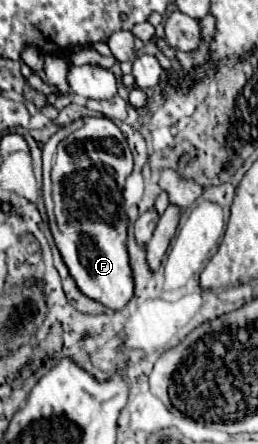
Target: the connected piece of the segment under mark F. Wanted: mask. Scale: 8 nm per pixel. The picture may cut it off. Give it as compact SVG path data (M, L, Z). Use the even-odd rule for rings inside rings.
M107 117L77 119L75 123L61 127L43 147L43 171L49 171L51 177L53 215L59 231L63 233L63 239L55 239L55 245L63 263L69 267L69 275L73 277L77 289L85 297L113 311L123 309L131 301L135 287L127 253L127 215L123 209L123 185L131 169L133 155L129 145L119 127Z

